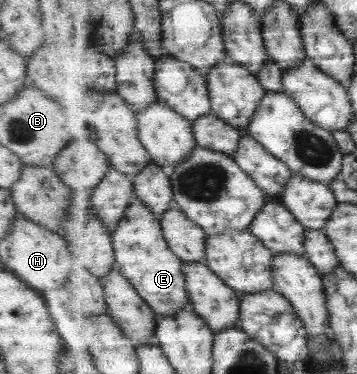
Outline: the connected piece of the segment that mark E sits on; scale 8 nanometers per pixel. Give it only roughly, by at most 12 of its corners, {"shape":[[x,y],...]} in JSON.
{"shape":[[134,198],[114,233],[120,271],[160,317],[192,307],[184,259]]}

